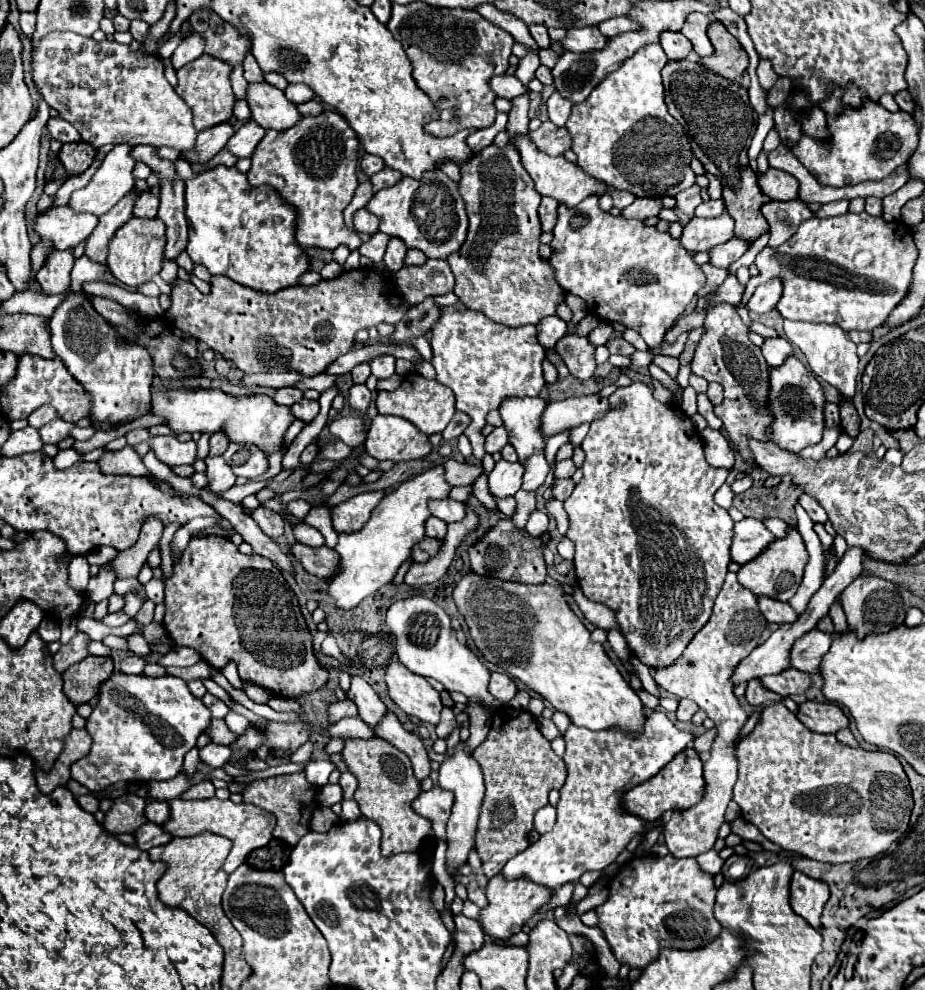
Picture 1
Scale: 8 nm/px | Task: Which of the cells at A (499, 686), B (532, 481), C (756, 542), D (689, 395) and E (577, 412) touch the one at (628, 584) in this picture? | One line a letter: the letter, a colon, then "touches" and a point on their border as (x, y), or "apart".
A: apart
B: apart
C: touches (731, 542)
D: touches (683, 412)
E: touches (605, 414)

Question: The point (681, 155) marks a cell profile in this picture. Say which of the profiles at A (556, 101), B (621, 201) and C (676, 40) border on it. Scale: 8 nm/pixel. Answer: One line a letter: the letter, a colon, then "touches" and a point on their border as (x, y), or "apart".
A: touches (569, 115)
B: touches (623, 190)
C: touches (663, 50)

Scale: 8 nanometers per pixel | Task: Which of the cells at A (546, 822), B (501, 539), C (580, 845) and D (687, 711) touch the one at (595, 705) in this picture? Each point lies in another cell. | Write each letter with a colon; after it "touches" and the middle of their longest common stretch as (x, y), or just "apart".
A: apart
B: touches (505, 580)
C: touches (612, 728)
D: apart

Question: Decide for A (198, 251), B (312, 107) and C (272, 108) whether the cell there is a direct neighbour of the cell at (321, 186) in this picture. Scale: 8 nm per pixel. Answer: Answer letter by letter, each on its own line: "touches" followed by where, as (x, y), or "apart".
A: touches (285, 203)
B: touches (315, 115)
C: touches (286, 129)

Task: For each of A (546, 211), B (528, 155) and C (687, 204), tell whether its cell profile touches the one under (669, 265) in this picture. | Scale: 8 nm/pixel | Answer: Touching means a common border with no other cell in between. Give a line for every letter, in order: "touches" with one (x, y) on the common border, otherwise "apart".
A: touches (556, 219)
B: touches (579, 202)
C: apart

